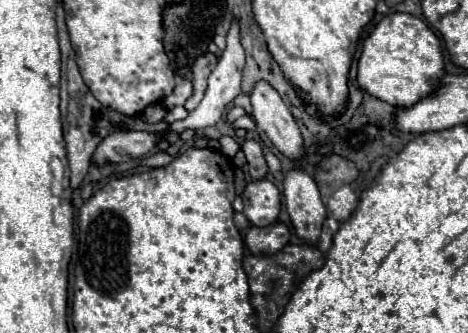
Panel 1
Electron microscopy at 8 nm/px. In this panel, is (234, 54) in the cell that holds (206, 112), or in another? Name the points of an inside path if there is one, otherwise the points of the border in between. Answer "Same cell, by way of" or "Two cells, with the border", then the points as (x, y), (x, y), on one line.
Same cell, by way of (222, 84)

